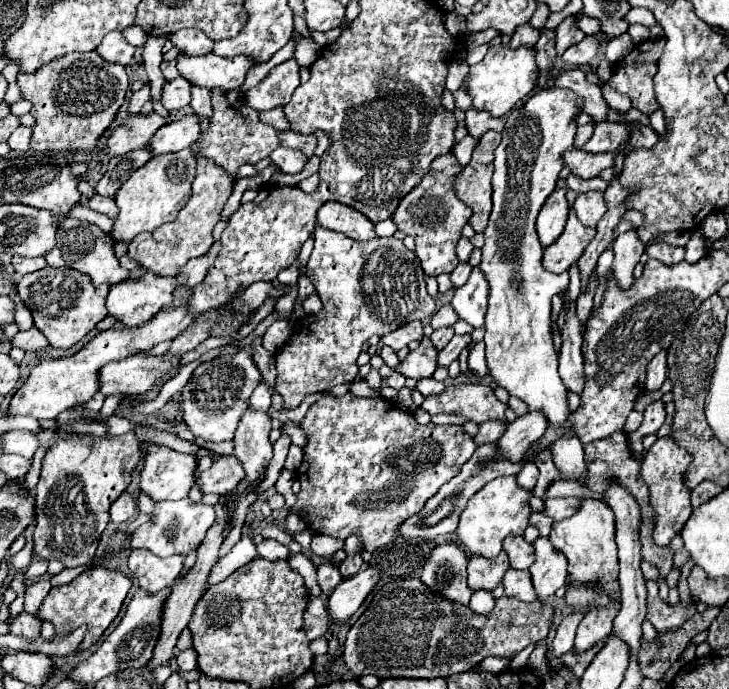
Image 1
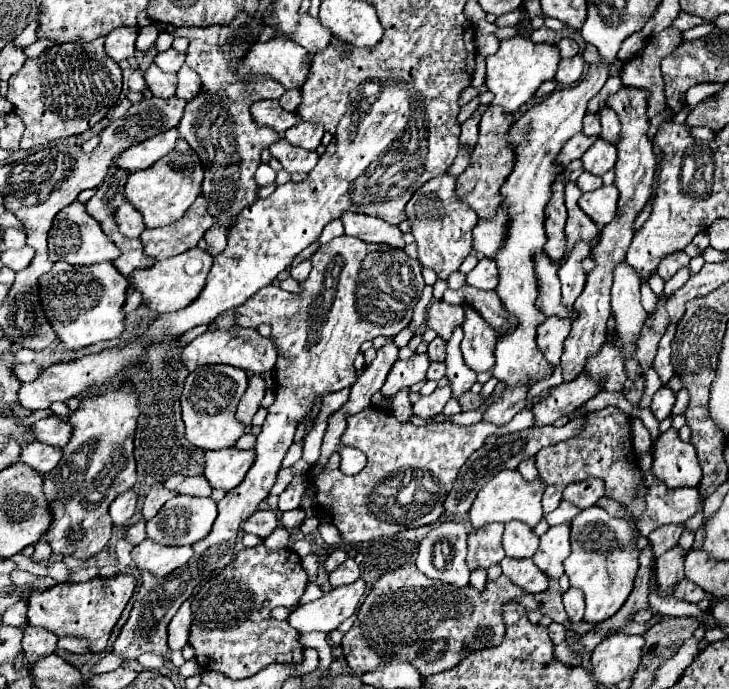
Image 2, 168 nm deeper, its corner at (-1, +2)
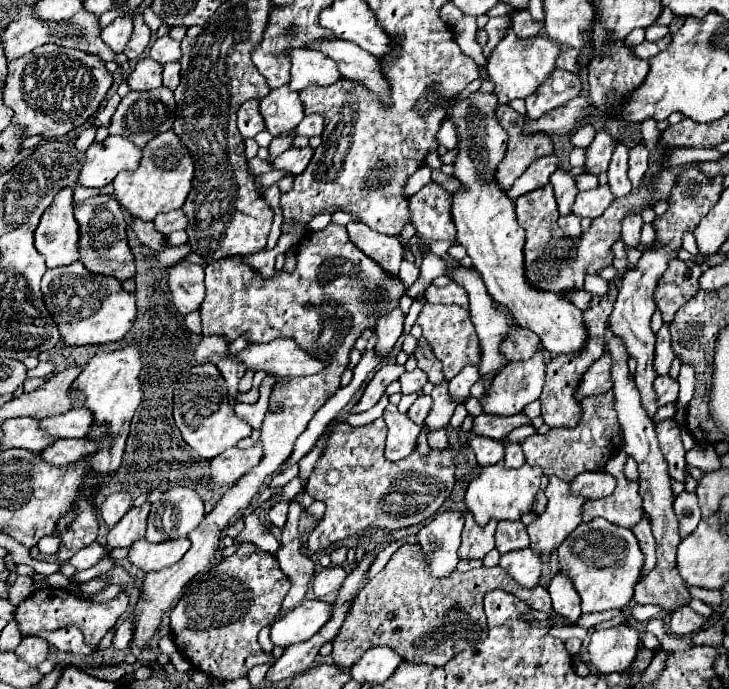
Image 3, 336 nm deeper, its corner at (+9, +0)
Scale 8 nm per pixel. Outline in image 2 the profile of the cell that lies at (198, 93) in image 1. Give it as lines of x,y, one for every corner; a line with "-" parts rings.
182,66
182,70
178,70
176,96
184,98
184,100
190,100
190,98
194,98
198,94
200,88
202,88
202,84
198,82
198,74
192,68

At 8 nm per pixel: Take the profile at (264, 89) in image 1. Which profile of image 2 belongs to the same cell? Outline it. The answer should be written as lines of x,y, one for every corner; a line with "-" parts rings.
288,90
282,94
280,98
280,106
290,112
290,114
296,114
298,112
298,106
300,106
302,98
300,98
300,90

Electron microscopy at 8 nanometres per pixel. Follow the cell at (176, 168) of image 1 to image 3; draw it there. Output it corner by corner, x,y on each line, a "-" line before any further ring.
168,130
160,136
152,138
144,146
144,158
140,162
140,168
134,172
120,172
114,178
114,196
116,200
132,214
146,222
154,220
160,212
170,212
176,208
182,208
186,202
186,196
192,188
192,176
194,176
194,164
190,158
188,148
178,140
178,136

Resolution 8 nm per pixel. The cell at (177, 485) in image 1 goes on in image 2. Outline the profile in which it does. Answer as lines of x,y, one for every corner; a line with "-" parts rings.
162,484
154,486
154,490
150,490
150,494
146,496
144,500
144,508
142,508
142,518
148,522
150,518
154,518
154,514
158,514
158,510
170,500
174,498
176,492
172,490
166,490

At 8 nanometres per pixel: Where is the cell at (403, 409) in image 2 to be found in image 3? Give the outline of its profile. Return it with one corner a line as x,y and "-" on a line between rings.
388,404
384,410
384,420
388,426
388,438
386,438
386,458
388,460
400,460
406,458
418,440
420,426
412,424
412,420
398,412
394,404

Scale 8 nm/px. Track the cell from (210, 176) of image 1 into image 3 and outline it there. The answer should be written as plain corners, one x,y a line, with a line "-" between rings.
172,210
172,212
166,212
166,214
158,214
158,216
154,218
154,228
156,228
164,238
168,238
172,232
186,230
186,228
188,228
188,218
184,216
182,210

